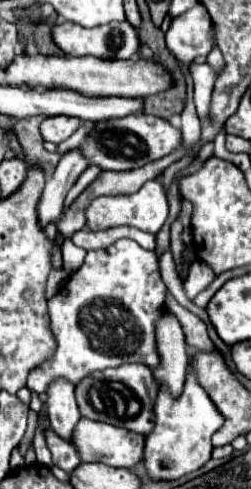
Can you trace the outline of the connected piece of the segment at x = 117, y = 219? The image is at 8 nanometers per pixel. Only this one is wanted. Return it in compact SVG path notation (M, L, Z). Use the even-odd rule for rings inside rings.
M147 181L137 193L133 195L115 195L115 197L97 197L89 203L89 207L85 209L85 217L87 217L87 227L91 231L99 231L99 229L109 229L109 227L119 227L119 225L131 225L137 227L141 231L149 231L149 233L157 233L165 219L169 215L169 205L167 205L167 197L163 187L159 185L159 181Z

